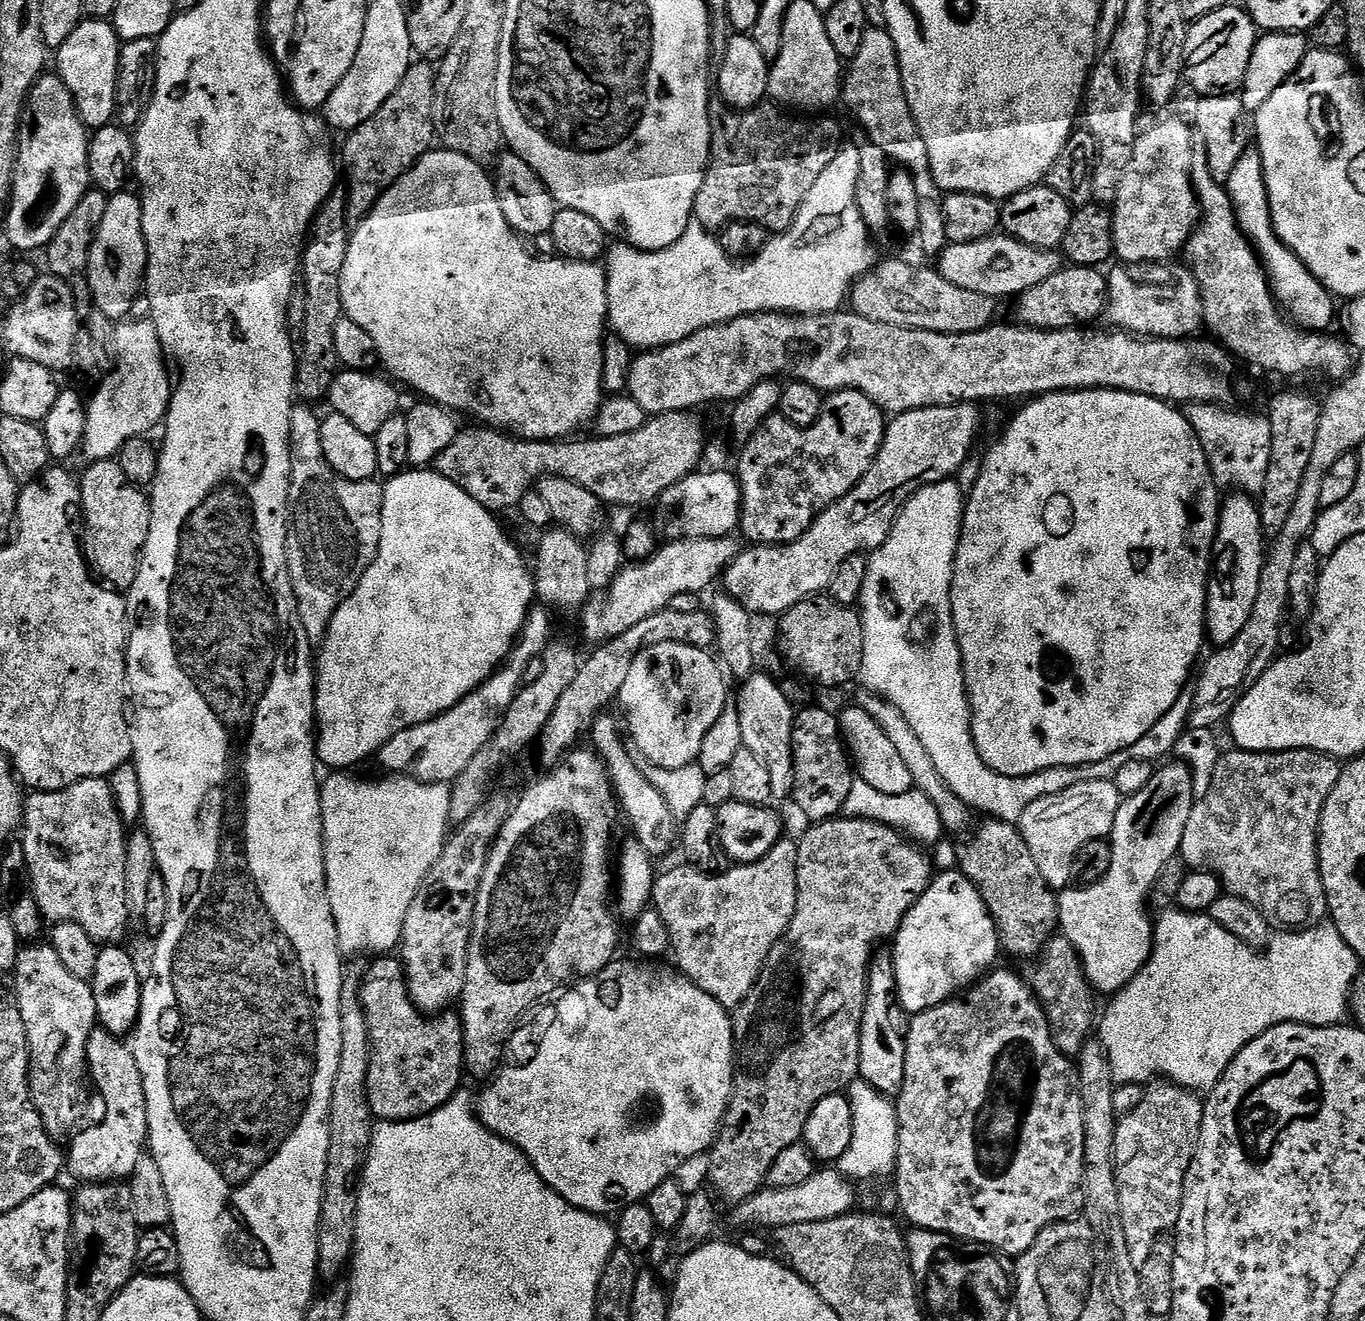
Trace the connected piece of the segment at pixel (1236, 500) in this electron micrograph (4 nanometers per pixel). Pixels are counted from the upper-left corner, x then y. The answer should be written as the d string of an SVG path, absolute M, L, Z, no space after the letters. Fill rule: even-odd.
M1238 496L1225 499L1220 509L1220 522L1216 526L1214 546L1214 558L1220 565L1214 568L1212 603L1206 618L1206 636L1211 643L1213 640L1213 645L1233 644L1252 617L1265 555L1266 533L1260 521L1259 507Z

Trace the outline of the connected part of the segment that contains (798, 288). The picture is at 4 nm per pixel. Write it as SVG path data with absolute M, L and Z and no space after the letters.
M848 144L837 147L836 156L822 170L820 184L806 189L802 196L799 212L792 220L792 225L785 232L773 235L767 246L743 262L733 263L720 250L720 241L715 235L689 227L682 239L660 252L633 251L633 256L624 256L621 260L612 260L606 264L606 320L612 323L617 337L633 350L651 350L664 348L674 342L682 342L682 338L690 338L703 328L714 328L737 320L740 316L757 314L795 314L799 317L817 314L832 314L838 300L849 293L850 285L864 275L871 267L872 252L868 249L866 238L868 231L862 222L855 222L848 228L848 244L840 240L836 248L836 240L826 234L834 233L840 226L840 215L854 204L856 190L856 174L860 170L861 149Z

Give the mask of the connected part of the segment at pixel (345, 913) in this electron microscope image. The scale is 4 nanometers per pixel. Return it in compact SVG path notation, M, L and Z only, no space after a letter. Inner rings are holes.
M332 774L328 781L325 782L324 785L319 785L318 788L318 824L322 829L322 880L324 876L324 888L328 891L328 904L326 900L326 908L332 911L332 920L336 923L336 936L335 939L338 941L338 948L341 953L347 954L347 952L380 952L376 954L388 954L388 951L395 949L400 942L400 931L402 930L402 922L404 921L404 911L410 906L410 902L412 899L416 897L416 891L420 889L421 884L424 882L425 876L428 875L428 871L432 869L434 866L434 862L437 858L442 854L442 850L444 849L446 843L446 837L449 835L448 832L448 820L450 821L450 804L447 799L444 800L432 800L432 792L433 789L429 787L427 784L422 784L419 782L404 782L408 784L400 784L395 788L392 784L383 784L382 781L378 780L374 784L362 784L358 780L351 780L351 775L348 774Z

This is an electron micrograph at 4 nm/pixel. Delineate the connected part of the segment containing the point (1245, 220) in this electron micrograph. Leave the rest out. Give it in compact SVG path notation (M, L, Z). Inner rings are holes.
M1245 149L1235 164L1230 178L1226 183L1226 192L1232 208L1235 210L1236 223L1240 232L1249 241L1249 245L1255 249L1261 265L1269 279L1271 287L1280 290L1280 298L1287 310L1296 320L1295 325L1303 331L1320 334L1326 329L1334 318L1335 299L1323 284L1312 275L1302 261L1297 258L1295 252L1281 242L1276 235L1269 210L1268 191L1265 188L1264 167L1261 162L1259 149Z

